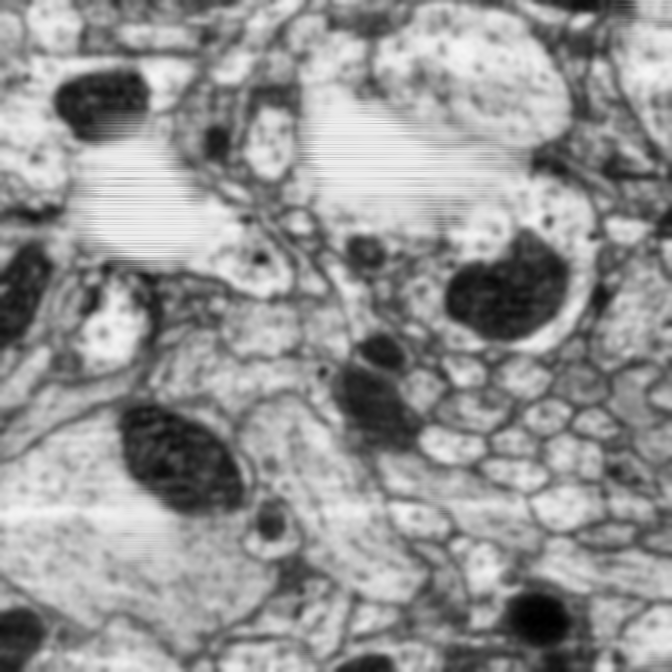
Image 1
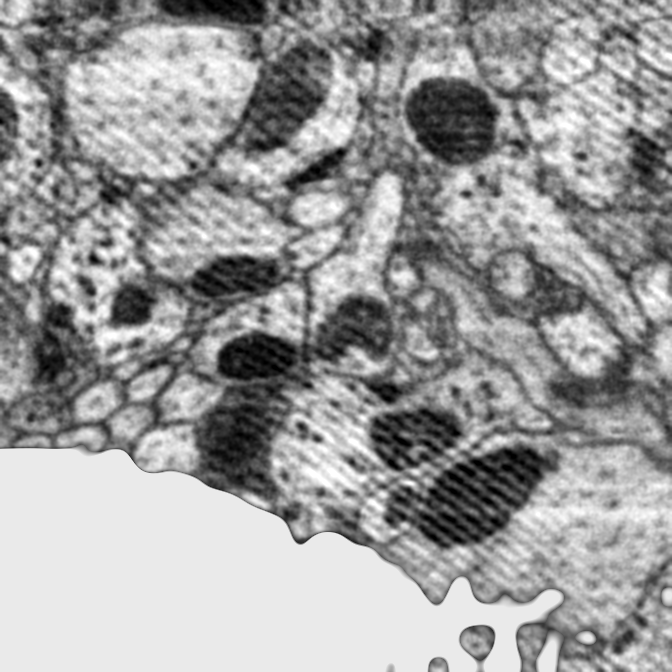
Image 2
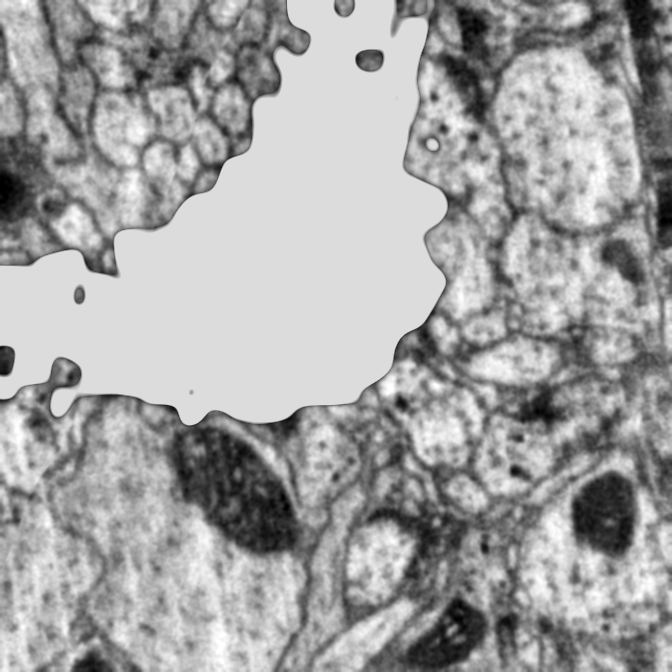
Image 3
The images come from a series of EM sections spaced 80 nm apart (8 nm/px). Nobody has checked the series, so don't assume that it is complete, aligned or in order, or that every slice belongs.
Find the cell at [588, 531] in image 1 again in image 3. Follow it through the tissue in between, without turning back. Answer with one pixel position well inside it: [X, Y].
[81, 89]

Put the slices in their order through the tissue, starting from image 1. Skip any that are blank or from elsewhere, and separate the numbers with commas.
1, 3, 2

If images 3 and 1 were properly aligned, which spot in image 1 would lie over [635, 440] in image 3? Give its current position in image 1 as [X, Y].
[177, 69]

